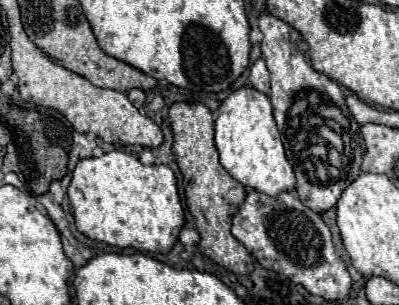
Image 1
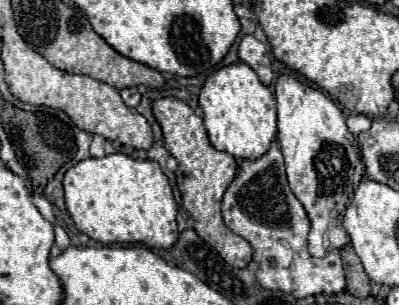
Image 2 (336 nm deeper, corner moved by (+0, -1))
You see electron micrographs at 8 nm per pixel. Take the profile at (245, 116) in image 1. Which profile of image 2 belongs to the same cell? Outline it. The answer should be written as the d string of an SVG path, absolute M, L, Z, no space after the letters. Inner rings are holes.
M241 61L225 65L205 79L199 93L199 105L203 109L203 121L211 145L219 151L231 153L235 159L253 161L261 157L277 135L275 95L259 81L257 73Z

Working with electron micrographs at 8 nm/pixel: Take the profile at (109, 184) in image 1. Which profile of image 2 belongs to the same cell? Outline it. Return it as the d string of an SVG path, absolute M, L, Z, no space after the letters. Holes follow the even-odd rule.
M123 153L103 159L83 159L65 173L65 205L75 227L95 241L141 243L145 247L169 249L177 237L177 203L159 163L131 159Z

